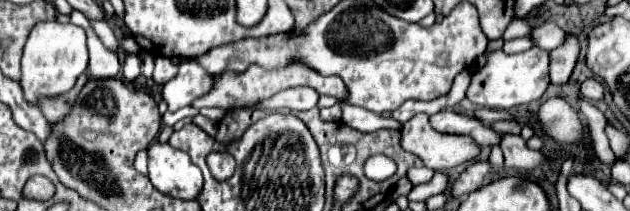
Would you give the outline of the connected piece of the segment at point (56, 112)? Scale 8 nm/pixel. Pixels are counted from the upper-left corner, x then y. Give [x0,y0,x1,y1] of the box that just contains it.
[39,73,89,123]

